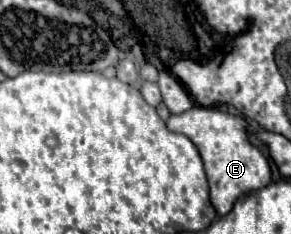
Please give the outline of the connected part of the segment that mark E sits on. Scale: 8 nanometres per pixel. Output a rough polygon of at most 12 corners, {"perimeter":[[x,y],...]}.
{"perimeter":[[193,106],[169,130],[199,148],[211,204],[227,214],[239,196],[271,182],[247,120]]}

